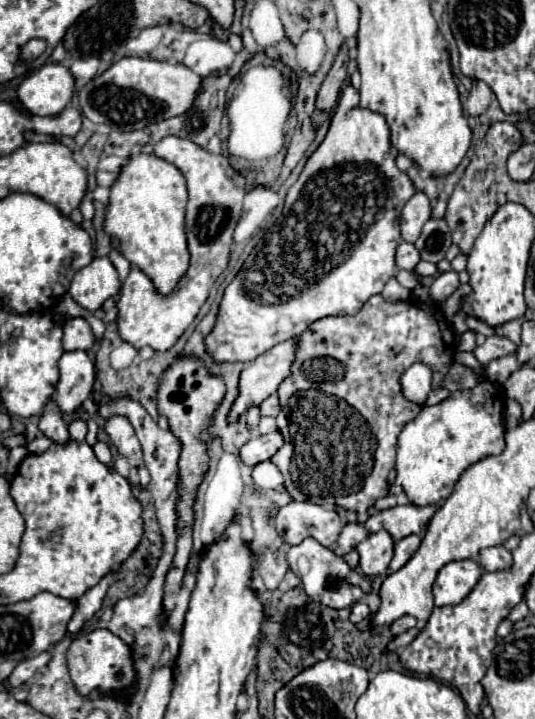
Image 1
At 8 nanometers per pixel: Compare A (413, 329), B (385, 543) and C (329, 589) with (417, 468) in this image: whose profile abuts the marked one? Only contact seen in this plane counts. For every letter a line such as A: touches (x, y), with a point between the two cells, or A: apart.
A: touches (399, 435)
B: apart
C: apart

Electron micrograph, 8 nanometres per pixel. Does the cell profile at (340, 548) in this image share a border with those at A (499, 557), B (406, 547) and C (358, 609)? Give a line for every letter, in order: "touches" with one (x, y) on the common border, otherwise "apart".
A: apart
B: apart
C: apart

